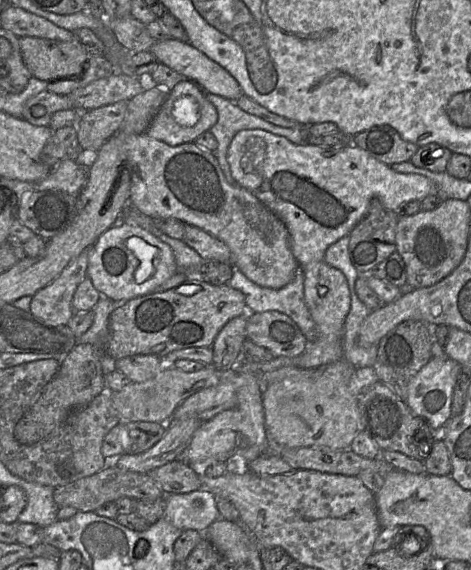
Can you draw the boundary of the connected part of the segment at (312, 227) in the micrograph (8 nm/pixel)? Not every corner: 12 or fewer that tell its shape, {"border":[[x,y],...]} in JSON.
{"border":[[239,131],[236,184],[284,222],[316,325],[299,367],[343,357],[350,309],[327,248],[373,199],[436,195],[353,143]]}

